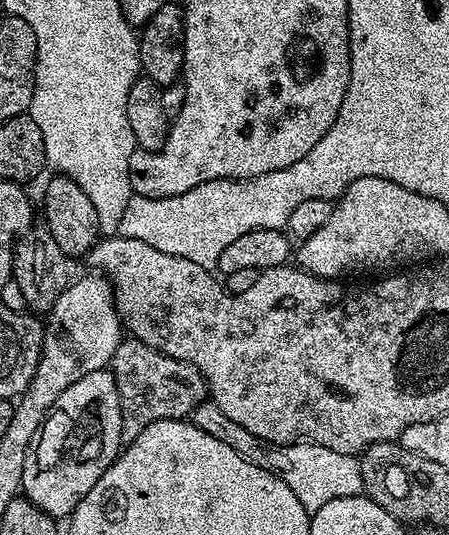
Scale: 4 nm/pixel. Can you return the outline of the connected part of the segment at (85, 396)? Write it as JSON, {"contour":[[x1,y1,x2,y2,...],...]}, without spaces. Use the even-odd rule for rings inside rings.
{"contour":[[106,368,84,374,80,382,72,382,60,398,56,398,46,421,26,453,22,492,40,510,55,518,69,517,80,498,100,482,100,474,108,470,123,447,122,411,116,378]]}

